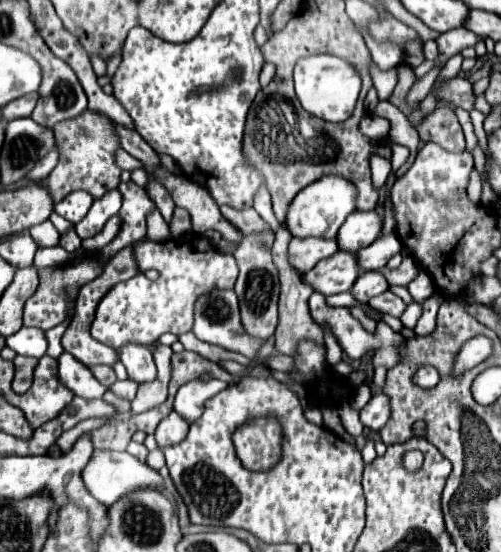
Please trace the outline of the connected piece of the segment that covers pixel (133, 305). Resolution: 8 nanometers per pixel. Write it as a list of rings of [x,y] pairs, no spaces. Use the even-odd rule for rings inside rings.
[[[194,233],[178,239],[166,241],[144,241],[136,249],[140,275],[122,281],[106,293],[100,301],[94,323],[92,337],[104,345],[118,349],[126,341],[138,341],[142,345],[152,345],[162,333],[186,333],[194,323],[194,301],[198,293],[206,289],[232,289],[238,277],[238,265],[234,255],[224,255],[214,249],[210,241],[194,241]],[[146,269],[156,269],[160,277],[150,281],[144,277]]]

